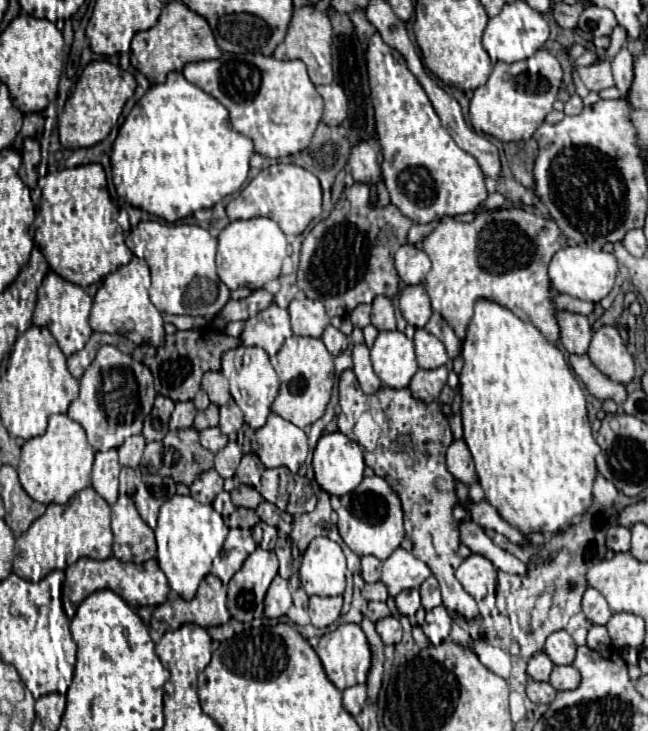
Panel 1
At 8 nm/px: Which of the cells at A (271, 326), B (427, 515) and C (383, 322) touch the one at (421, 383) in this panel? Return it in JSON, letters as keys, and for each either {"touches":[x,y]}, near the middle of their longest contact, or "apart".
{"A":"apart","B":{"touches":[418,399]},"C":"apart"}

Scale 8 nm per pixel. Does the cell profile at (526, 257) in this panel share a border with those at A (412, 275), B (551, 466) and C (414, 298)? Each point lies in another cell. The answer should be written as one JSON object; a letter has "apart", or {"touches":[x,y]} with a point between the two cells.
{"A":{"touches":[430,262]},"B":{"touches":[512,312]},"C":{"touches":[428,297]}}

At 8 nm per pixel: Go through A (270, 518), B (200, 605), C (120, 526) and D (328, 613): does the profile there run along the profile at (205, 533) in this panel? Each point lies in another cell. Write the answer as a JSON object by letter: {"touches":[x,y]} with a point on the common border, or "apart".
{"A":"apart","B":{"touches":[196,590]},"C":{"touches":[155,543]},"D":"apart"}

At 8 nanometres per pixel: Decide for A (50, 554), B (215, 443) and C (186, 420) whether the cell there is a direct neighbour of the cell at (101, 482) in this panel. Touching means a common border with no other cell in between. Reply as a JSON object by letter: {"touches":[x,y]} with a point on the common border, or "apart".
{"A":{"touches":[100,495]},"B":"apart","C":"apart"}

